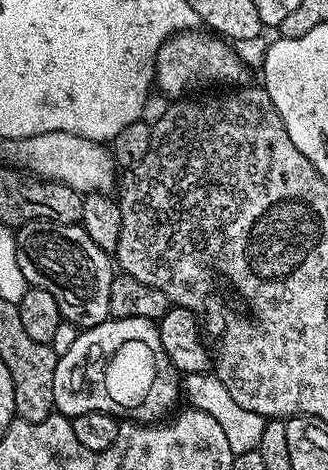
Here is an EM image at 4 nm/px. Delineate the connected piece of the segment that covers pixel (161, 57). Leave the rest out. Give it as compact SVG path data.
M191 33L188 37L179 37L176 41L167 41L158 46L154 57L154 84L157 89L167 96L167 99L179 99L184 95L195 95L206 85L223 85L219 87L235 87L246 79L249 69L243 64L242 59L222 36L213 35L210 37L207 33Z

